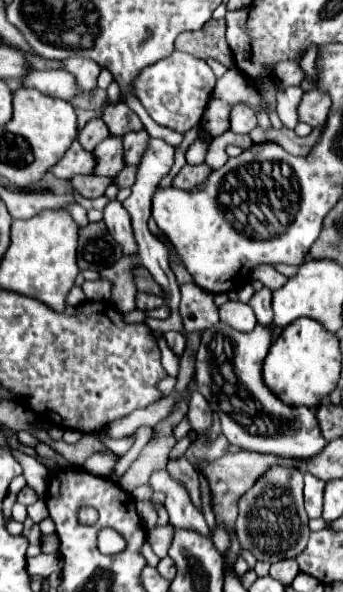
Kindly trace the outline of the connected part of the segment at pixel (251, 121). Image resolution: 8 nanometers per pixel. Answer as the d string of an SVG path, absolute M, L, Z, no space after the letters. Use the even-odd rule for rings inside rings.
M238 103L234 105L232 113L230 113L230 129L234 133L250 133L256 125L258 125L258 119L256 119L256 109L252 109L250 105L246 103Z

